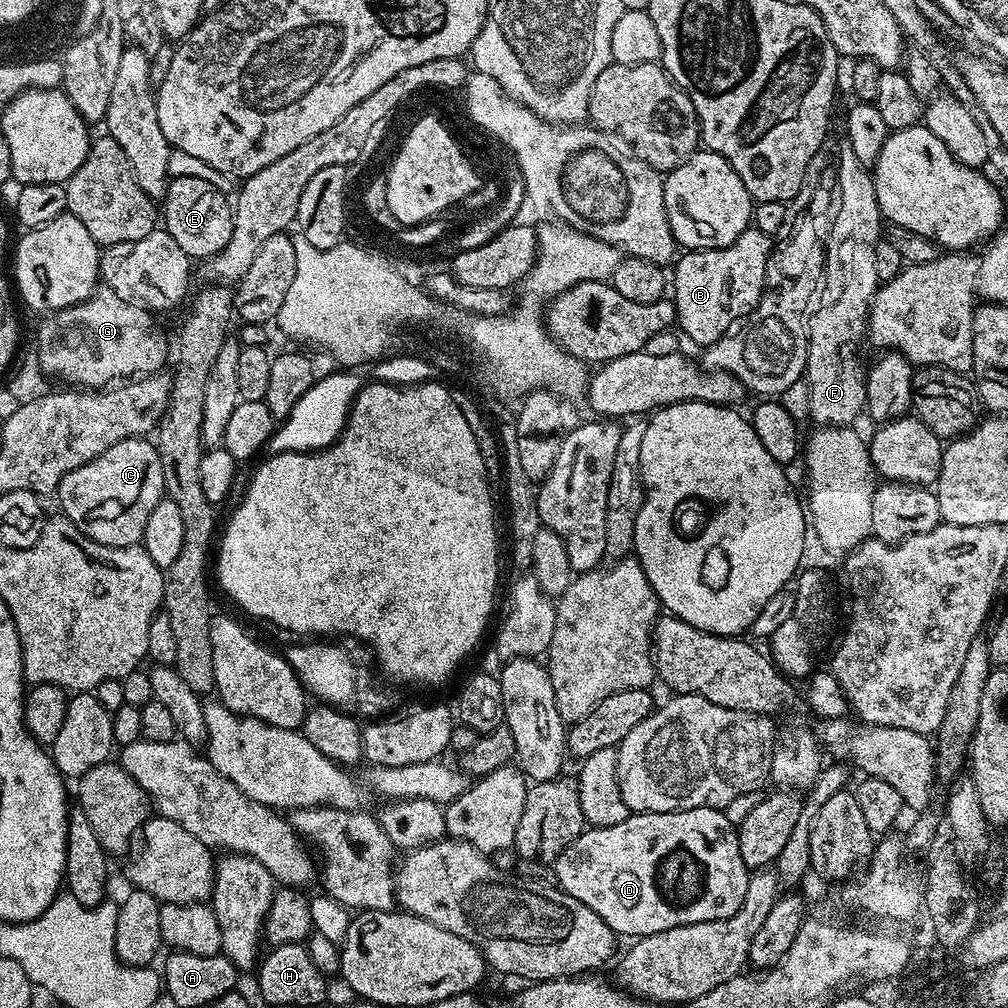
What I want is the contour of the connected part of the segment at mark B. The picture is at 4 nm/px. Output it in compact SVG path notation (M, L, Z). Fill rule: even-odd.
M751 226L725 248L685 251L684 257L675 261L676 269L670 272L670 296L676 305L679 331L699 346L718 342L729 328L756 309L766 291L768 260L773 254L773 237Z

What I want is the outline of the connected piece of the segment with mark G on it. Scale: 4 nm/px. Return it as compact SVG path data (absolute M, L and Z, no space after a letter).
M106 286L97 287L89 300L69 308L59 308L45 315L36 332L36 358L40 371L53 380L65 380L65 385L79 386L84 390L103 390L125 378L139 378L145 374L161 371L164 359L170 356L170 340L164 337L162 329L156 325L157 317L147 308L118 298L114 290Z

